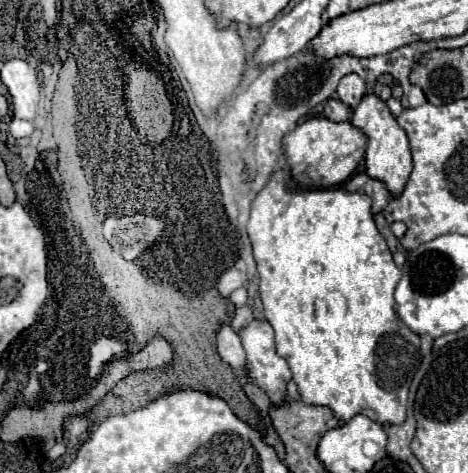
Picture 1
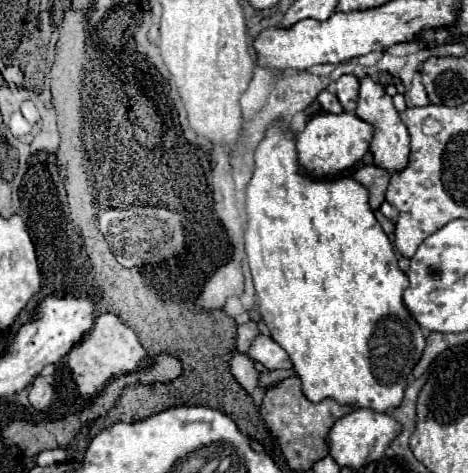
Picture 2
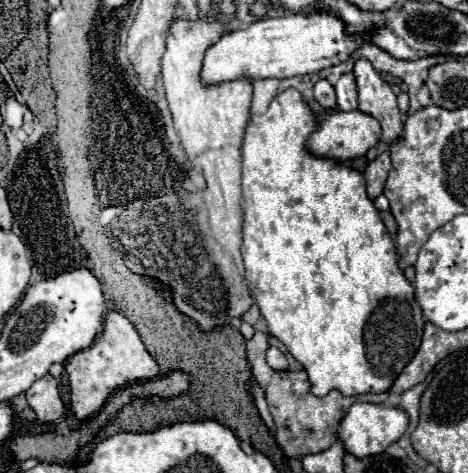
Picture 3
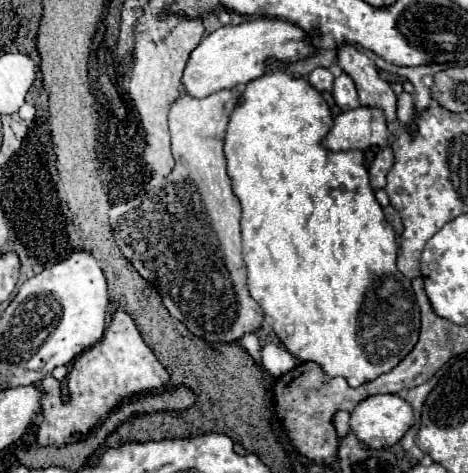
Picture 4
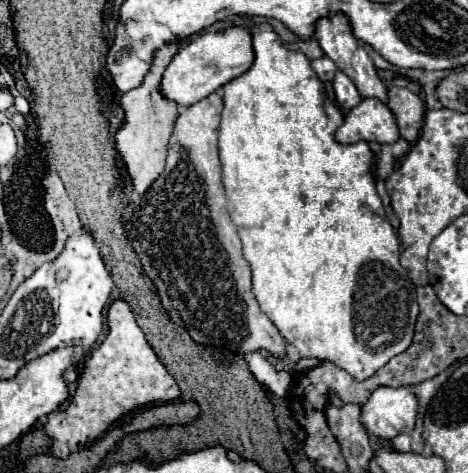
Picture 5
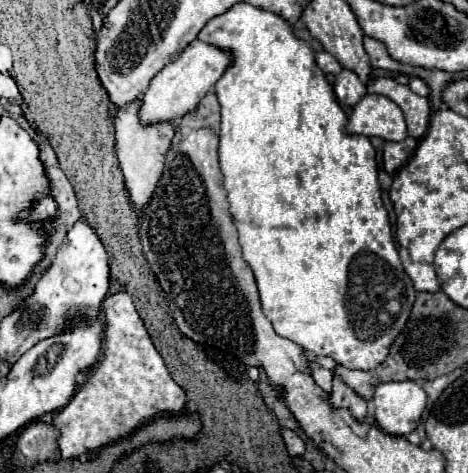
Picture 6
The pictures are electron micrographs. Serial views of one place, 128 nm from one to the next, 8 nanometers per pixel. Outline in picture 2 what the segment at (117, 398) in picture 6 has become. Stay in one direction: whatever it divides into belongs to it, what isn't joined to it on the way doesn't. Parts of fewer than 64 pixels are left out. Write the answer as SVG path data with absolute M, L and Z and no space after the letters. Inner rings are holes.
M114 314L98 316L94 328L68 354L68 368L72 370L72 378L82 398L96 396L96 392L102 392L112 378L136 372L136 368L144 368L146 362L148 354L138 342L136 334ZM38 376L38 378L34 380L34 384L30 386L30 394L28 394L28 398L30 398L30 404L32 404L34 410L44 412L44 410L48 410L50 404L52 404L54 390L52 390L52 386L46 382L46 378Z

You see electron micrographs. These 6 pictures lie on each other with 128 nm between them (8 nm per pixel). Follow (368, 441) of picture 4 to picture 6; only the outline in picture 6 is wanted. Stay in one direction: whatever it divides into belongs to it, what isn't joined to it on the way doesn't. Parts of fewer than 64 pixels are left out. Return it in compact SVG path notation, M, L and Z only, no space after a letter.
M412 380L384 382L376 388L376 422L394 436L406 436L416 430L426 408L426 392Z

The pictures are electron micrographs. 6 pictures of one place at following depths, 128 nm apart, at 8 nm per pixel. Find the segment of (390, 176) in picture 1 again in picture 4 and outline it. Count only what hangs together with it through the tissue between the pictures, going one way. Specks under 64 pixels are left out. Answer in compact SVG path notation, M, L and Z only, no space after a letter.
M342 44L336 54L336 64L354 80L362 106L378 106L384 110L388 122L396 120L396 94L378 76L378 68L364 52L354 44Z

